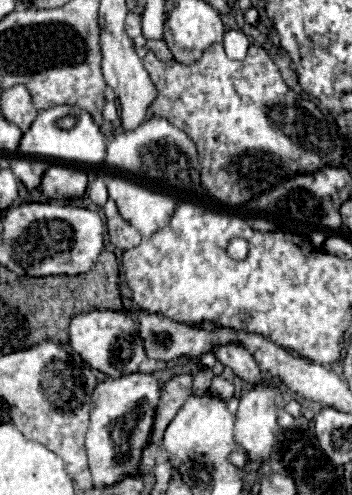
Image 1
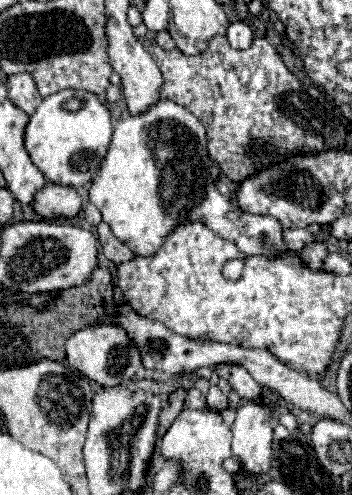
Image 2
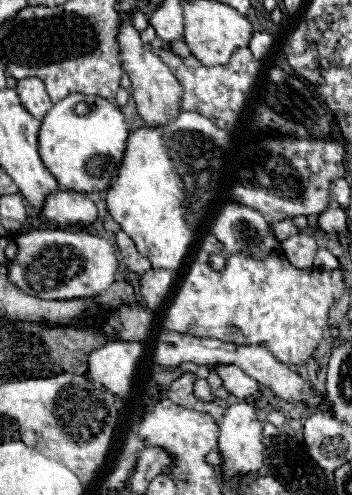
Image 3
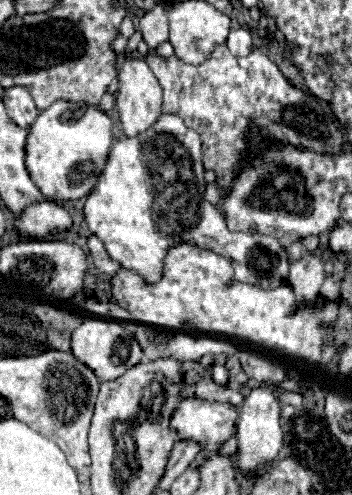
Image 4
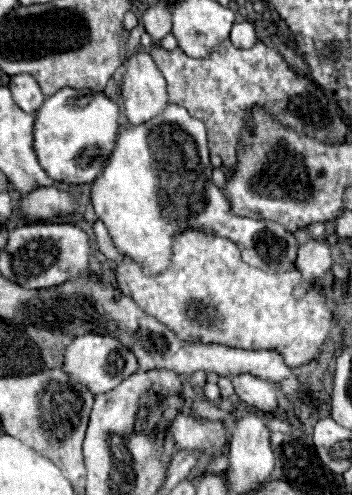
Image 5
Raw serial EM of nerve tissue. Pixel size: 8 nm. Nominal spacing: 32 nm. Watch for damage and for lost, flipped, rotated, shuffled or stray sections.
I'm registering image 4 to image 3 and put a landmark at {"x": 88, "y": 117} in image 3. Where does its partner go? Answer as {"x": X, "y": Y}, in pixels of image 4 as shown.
{"x": 73, "y": 125}

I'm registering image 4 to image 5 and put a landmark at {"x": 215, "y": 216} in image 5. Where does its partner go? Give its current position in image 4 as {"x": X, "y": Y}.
{"x": 209, "y": 232}

